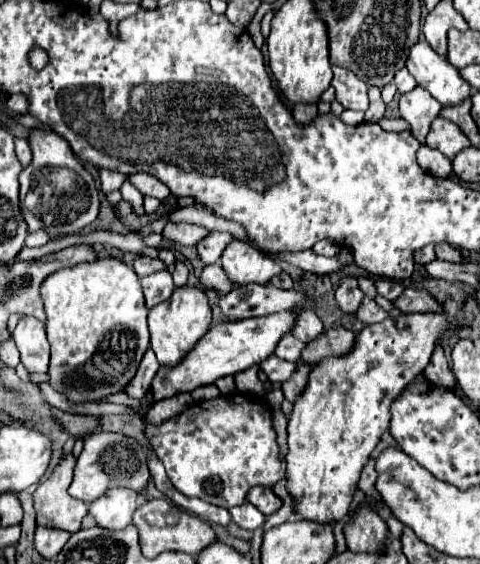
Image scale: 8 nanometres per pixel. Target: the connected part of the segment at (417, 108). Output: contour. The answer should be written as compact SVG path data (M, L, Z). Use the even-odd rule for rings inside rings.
M416 86L408 94L400 96L400 116L410 122L412 134L416 136L418 142L424 144L424 138L428 134L428 124L438 116L442 104L430 96L424 88Z

